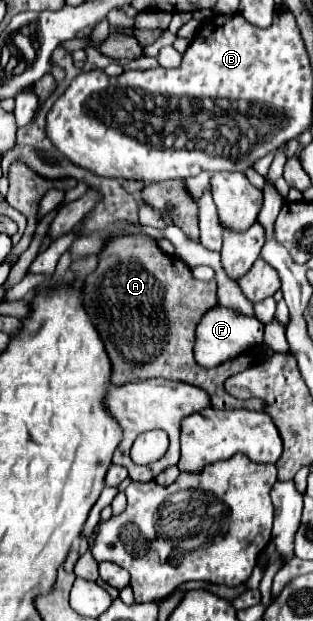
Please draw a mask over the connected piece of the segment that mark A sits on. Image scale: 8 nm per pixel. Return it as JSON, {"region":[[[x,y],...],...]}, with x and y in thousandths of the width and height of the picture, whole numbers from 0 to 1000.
{"region":[[[463,375],[361,382],[316,411],[316,430],[272,449],[265,459],[272,498],[323,536],[361,588],[355,614],[367,620],[399,620],[431,610],[527,607],[655,626],[687,659],[847,662],[847,646],[751,643],[712,626],[712,614],[725,607],[821,585],[802,565],[681,594],[642,591],[617,575],[623,523],[668,498],[661,481],[623,485],[623,469],[674,469],[687,462],[687,452],[655,456],[623,449],[597,424],[521,407]]]}

